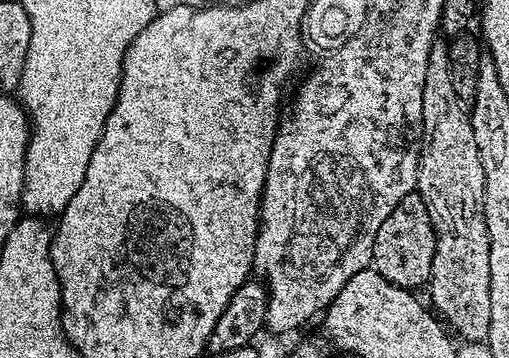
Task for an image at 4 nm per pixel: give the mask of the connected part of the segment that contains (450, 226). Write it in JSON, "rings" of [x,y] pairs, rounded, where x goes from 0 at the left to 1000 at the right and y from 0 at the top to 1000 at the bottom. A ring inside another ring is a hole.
{"rings":[[[870,106],[857,109],[847,131],[843,187],[835,193],[835,251],[827,260],[831,385],[823,408],[819,534],[843,587],[855,645],[845,846],[896,941],[910,939],[902,944],[917,955],[949,955],[961,933],[961,654],[949,561],[953,475],[945,475],[945,430],[937,430],[919,293],[890,254],[880,131],[880,115]]]}

